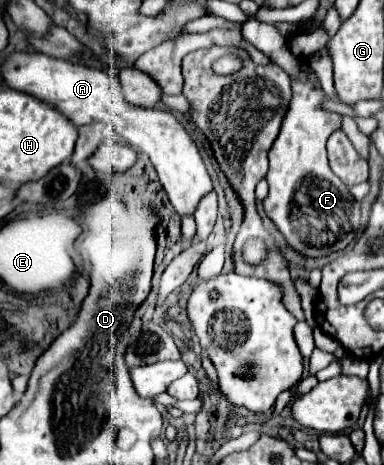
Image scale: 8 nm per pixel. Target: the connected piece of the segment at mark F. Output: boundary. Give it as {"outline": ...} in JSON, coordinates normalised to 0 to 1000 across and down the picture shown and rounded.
{"outline":[[[815,159],[805,176],[763,176],[763,224],[753,224],[732,284],[701,323],[701,417],[685,430],[690,460],[711,473],[747,525],[799,555],[909,538],[919,520],[893,516],[893,508],[904,508],[914,482],[940,482],[935,434],[852,353],[846,310],[857,288],[888,275],[888,258],[883,245],[836,237],[846,211]]]}

